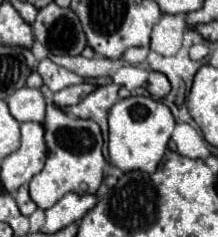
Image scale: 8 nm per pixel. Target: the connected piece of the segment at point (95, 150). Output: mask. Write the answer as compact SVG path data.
M48 104L46 118L44 118L44 138L46 138L46 164L42 172L38 172L30 180L30 198L38 204L38 208L46 210L54 206L64 194L76 192L76 194L94 194L104 176L104 156L102 156L102 132L100 126L94 120L82 120L82 118L70 118L62 110L58 110L54 104Z

